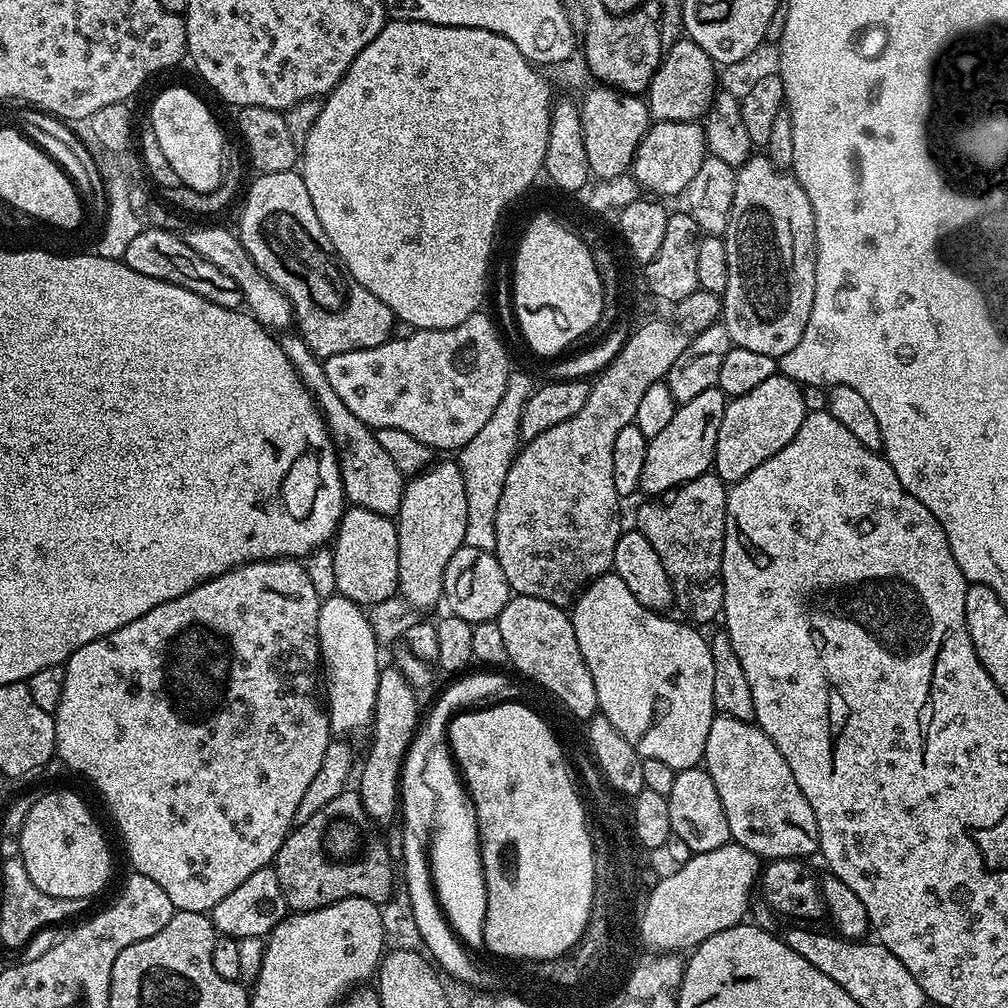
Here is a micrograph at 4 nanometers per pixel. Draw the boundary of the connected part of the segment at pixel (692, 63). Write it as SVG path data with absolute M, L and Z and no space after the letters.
M681 38L667 45L660 65L646 93L648 115L653 121L696 122L707 116L708 107L716 98L717 65L693 40Z

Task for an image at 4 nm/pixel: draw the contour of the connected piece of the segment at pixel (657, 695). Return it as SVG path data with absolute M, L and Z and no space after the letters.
M611 570L599 576L597 580L593 580L576 597L571 605L570 615L574 626L574 638L578 638L578 650L582 650L582 658L590 670L590 678L594 678L594 690L598 694L599 715L606 717L611 722L614 730L618 730L618 734L622 734L622 738L626 738L626 742L630 742L630 746L634 746L634 750L641 758L658 758L658 762L666 762L666 766L677 770L697 767L704 758L706 734L710 734L710 722L713 716L717 715L714 706L714 658L710 654L709 637L703 636L700 633L703 631L691 623L688 625L683 624L680 620L671 620L671 615L652 612L646 606L642 606L642 602L638 602L638 598L634 598L634 594L630 594L626 582L622 582L622 578L618 578Z

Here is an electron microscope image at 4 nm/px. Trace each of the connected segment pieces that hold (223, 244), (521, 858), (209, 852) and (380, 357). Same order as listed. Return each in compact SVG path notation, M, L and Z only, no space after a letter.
M204 226L189 233L186 232L183 240L202 258L206 258L208 262L213 263L238 282L243 294L243 305L247 308L249 315L253 316L260 325L272 332L282 332L293 325L295 316L292 303L254 266L253 259L246 253L246 248L242 246L239 235L233 229L230 231L222 226Z
M507 702L507 703L493 703L491 706L480 706L475 710L459 711L452 717L448 724L447 729L447 743L451 747L452 755L455 757L455 762L459 767L459 771L462 773L462 779L467 787L467 793L472 797L474 804L474 810L477 811L477 824L480 831L480 852L481 852L481 864L482 870L485 876L485 888L486 888L486 914L484 924L484 945L485 949L489 949L496 956L509 956L512 960L526 960L525 962L544 961L544 960L556 960L561 956L571 953L573 949L584 939L585 932L588 929L589 920L592 914L592 899L595 896L595 866L594 858L595 854L592 852L592 840L589 827L589 817L586 815L586 808L584 812L584 804L580 801L580 796L576 793L576 784L572 781L572 776L568 773L568 764L564 761L564 748L556 741L554 733L548 729L548 724L535 712L532 708L527 708L523 702Z
M299 559L254 560L250 564L232 568L226 574L215 576L213 580L202 582L194 590L190 590L170 602L162 602L162 606L154 606L154 610L142 614L142 618L138 618L110 634L94 638L94 642L86 642L86 646L74 650L74 654L70 654L70 658L64 664L66 682L62 682L62 702L58 702L58 710L54 714L56 718L56 756L66 767L81 772L104 795L104 800L108 803L113 818L116 819L116 828L120 831L121 838L124 839L128 860L133 864L131 867L153 882L158 882L158 886L162 886L162 891L168 895L172 905L179 911L211 913L212 908L218 906L218 902L222 902L222 898L226 898L226 894L230 894L235 888L242 886L242 882L246 882L246 878L250 878L250 874L269 867L275 861L282 842L295 825L295 811L301 805L302 796L309 789L310 782L318 773L318 768L326 755L327 746L334 736L332 728L328 725L325 705L322 703L321 697L320 700L316 697L316 680L318 684L318 673L322 668L320 639L318 638L318 610L321 599L322 597L318 594L314 594L314 585L311 584L310 578L306 578L306 570Z
M481 310L470 314L470 318L466 318L466 322L458 322L458 326L426 328L410 338L393 338L382 346L329 356L323 365L330 386L369 428L406 430L410 438L418 438L418 442L437 453L455 453L464 448L466 442L470 442L478 430L482 430L482 426L486 426L490 414L494 414L498 402L502 402L502 394L506 394L510 371L508 348L496 333L495 322L486 312Z

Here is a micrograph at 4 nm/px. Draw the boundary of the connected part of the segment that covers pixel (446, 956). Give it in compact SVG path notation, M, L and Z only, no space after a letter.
M423 739L413 740L412 747L404 757L404 766L400 773L399 807L402 809L402 816L404 812L404 884L408 887L408 908L412 911L412 924L424 943L423 951L446 976L448 974L464 984L474 984L480 987L477 988L480 990L492 990L495 989L492 987L501 982L501 974L484 974L474 964L473 953L465 947L463 941L456 936L455 930L451 928L432 883L429 840L433 832L436 800L434 790L426 786L424 775L428 747Z

